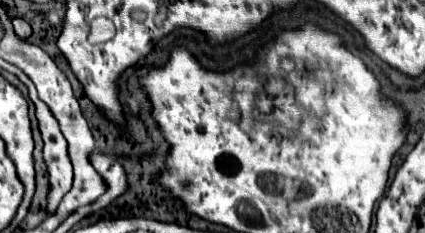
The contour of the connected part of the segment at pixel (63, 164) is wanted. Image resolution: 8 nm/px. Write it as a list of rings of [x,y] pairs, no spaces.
[[[20,72],[24,84],[30,90],[30,100],[36,104],[36,118],[40,124],[42,140],[44,140],[44,160],[50,176],[50,196],[48,196],[48,212],[54,212],[62,200],[62,196],[72,188],[72,162],[68,156],[68,142],[60,130],[58,120],[54,118],[48,104],[38,98],[34,82]]]

